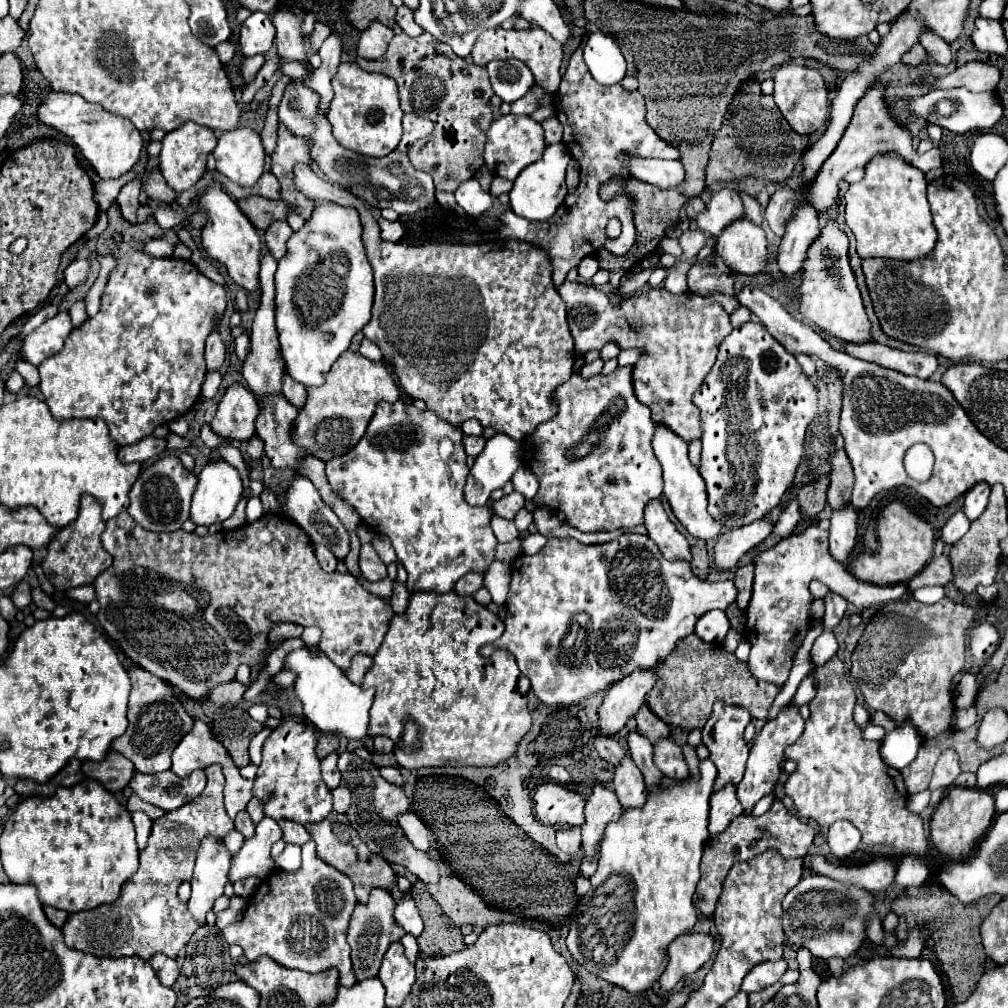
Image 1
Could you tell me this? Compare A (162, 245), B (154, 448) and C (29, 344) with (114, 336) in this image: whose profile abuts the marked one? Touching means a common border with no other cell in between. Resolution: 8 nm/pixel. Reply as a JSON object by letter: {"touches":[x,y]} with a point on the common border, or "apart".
{"A":{"touches":[153,255]},"B":{"touches":[136,441]},"C":{"touches":[60,349]}}

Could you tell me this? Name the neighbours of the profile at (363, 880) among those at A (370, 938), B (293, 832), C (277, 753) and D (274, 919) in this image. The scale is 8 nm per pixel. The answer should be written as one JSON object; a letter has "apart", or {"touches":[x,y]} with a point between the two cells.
{"A":{"touches":[378,888]},"B":{"touches":[307,831]},"C":{"touches":[320,820]},"D":{"touches":[335,868]}}

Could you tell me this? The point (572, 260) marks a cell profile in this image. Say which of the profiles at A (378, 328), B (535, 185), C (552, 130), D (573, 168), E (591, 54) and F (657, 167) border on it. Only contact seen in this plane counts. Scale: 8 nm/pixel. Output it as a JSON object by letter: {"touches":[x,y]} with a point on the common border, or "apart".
{"A":{"touches":[548,252]},"B":{"touches":[536,220]},"C":{"touches":[561,125]},"D":{"touches":[580,174]},"E":{"touches":[588,67]},"F":{"touches":[644,158]}}

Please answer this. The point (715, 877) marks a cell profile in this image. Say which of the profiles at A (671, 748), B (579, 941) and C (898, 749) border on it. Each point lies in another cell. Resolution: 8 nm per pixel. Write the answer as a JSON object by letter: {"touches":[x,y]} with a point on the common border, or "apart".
{"A":"apart","B":{"touches":[699,877]},"C":"apart"}

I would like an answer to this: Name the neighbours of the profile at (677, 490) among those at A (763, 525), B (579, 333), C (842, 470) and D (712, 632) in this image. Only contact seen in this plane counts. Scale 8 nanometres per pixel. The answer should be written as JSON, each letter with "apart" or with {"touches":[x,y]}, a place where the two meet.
{"A":{"touches":[718,536]},"B":{"touches":[673,432]},"C":"apart","D":"apart"}

